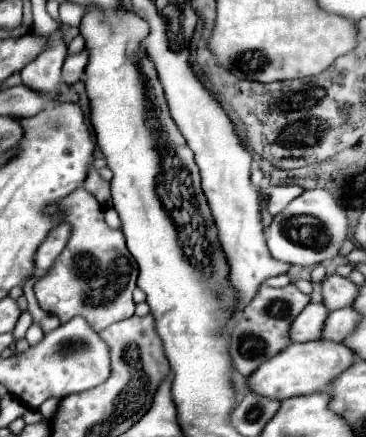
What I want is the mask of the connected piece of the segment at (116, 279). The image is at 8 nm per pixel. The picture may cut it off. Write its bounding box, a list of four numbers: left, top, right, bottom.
[36,187,138,333]

